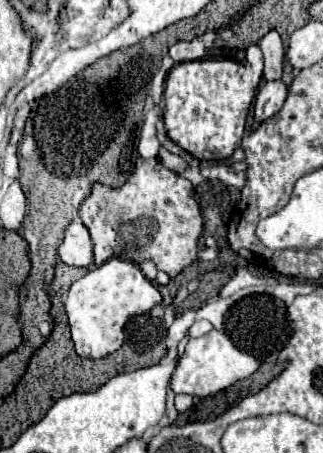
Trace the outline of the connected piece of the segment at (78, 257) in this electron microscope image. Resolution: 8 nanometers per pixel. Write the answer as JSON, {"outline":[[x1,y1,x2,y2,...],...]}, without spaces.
{"outline":[[74,217,74,221,68,225,64,241,58,249,58,257,62,263,74,267,88,267,94,261,92,239,80,217]]}

